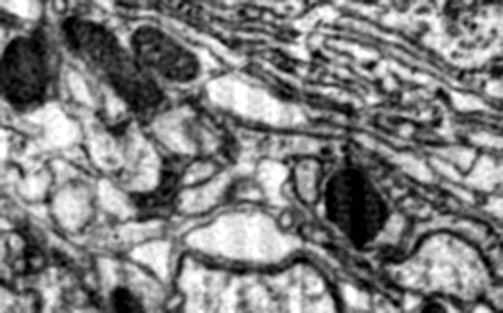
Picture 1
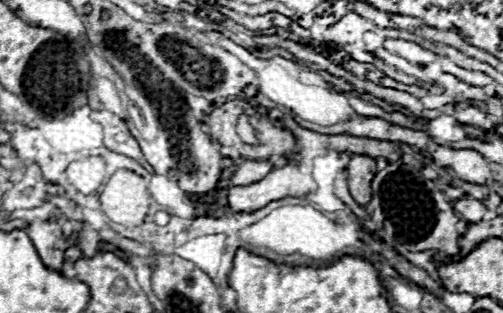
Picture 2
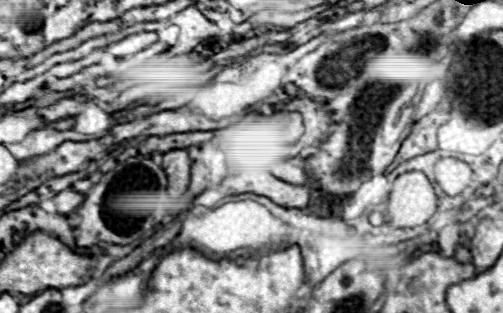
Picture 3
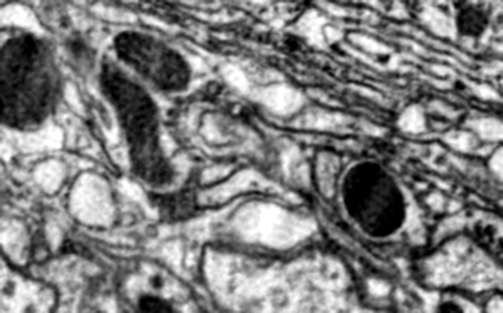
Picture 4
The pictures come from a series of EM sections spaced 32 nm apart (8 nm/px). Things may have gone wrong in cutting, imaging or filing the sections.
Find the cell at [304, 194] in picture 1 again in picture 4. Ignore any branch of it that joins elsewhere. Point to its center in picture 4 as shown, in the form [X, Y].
[326, 164]

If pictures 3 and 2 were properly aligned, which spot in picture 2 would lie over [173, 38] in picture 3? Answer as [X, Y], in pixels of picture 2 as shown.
[369, 44]

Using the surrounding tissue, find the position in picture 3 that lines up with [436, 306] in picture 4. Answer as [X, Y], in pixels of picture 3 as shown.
[66, 306]

